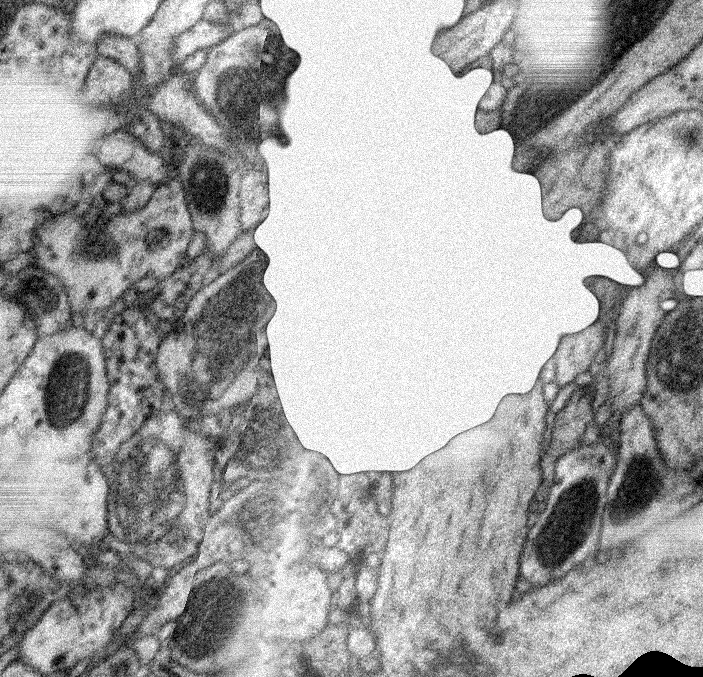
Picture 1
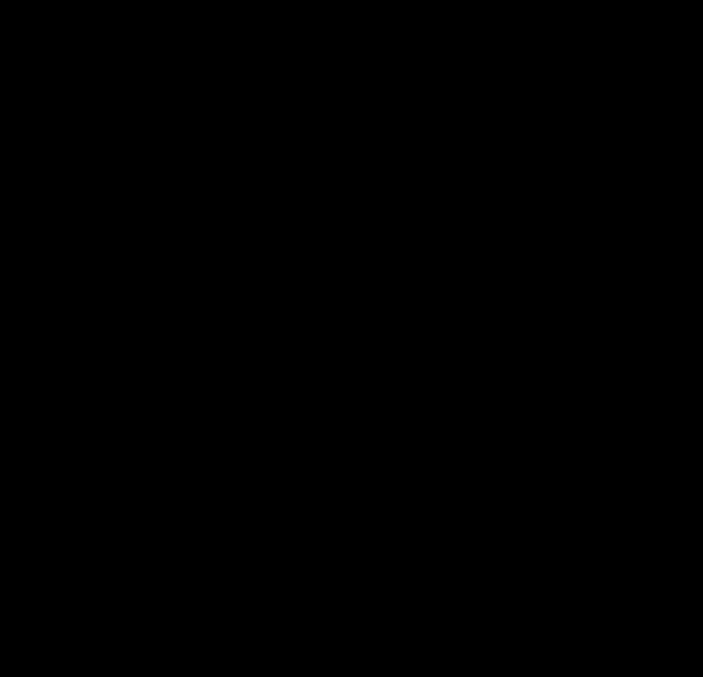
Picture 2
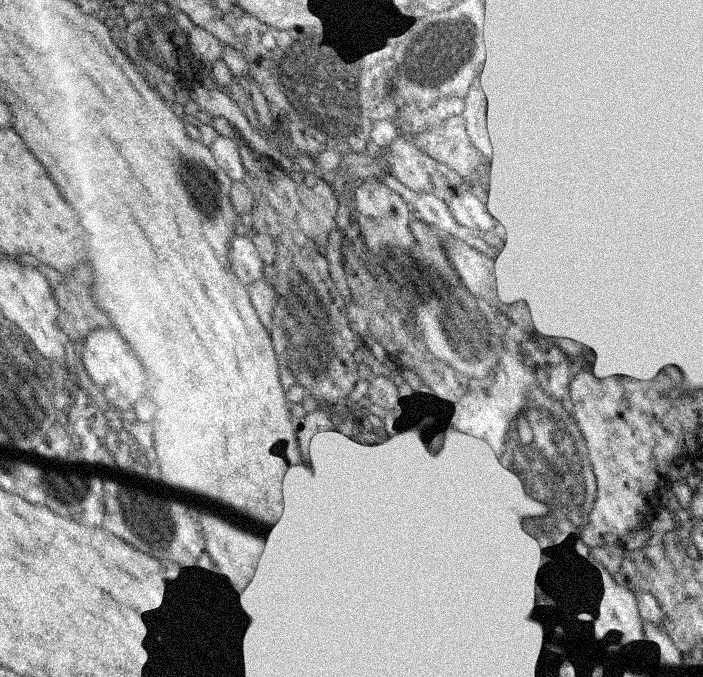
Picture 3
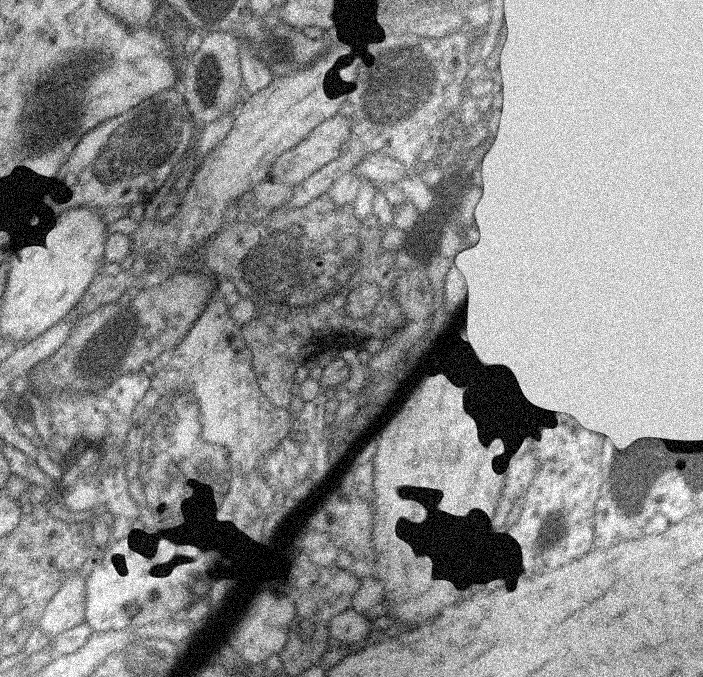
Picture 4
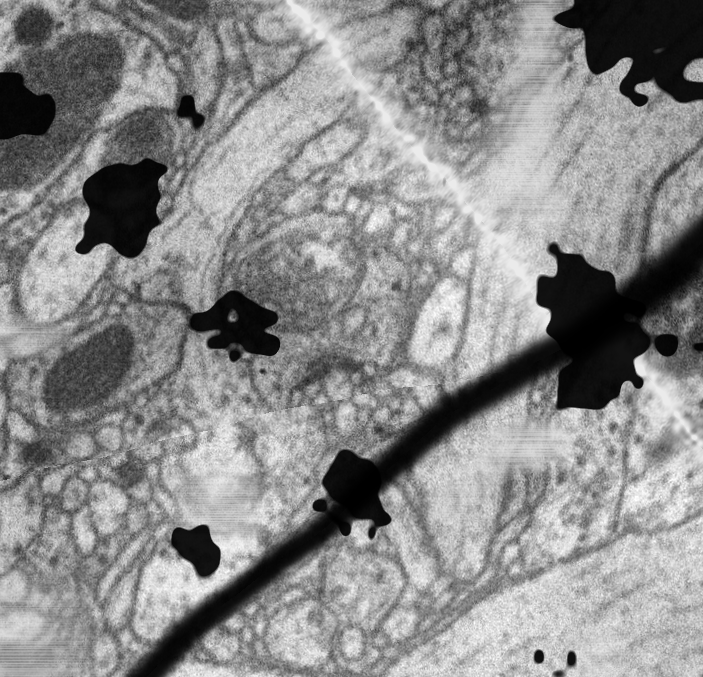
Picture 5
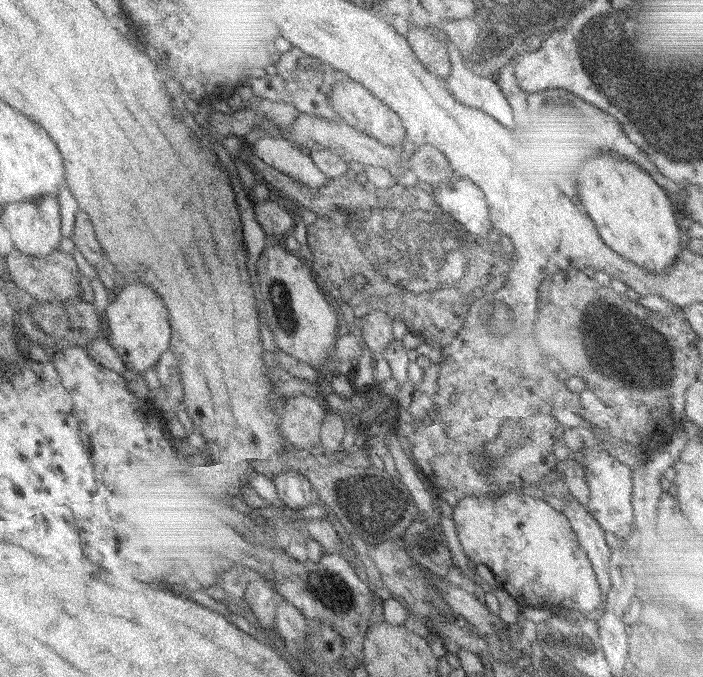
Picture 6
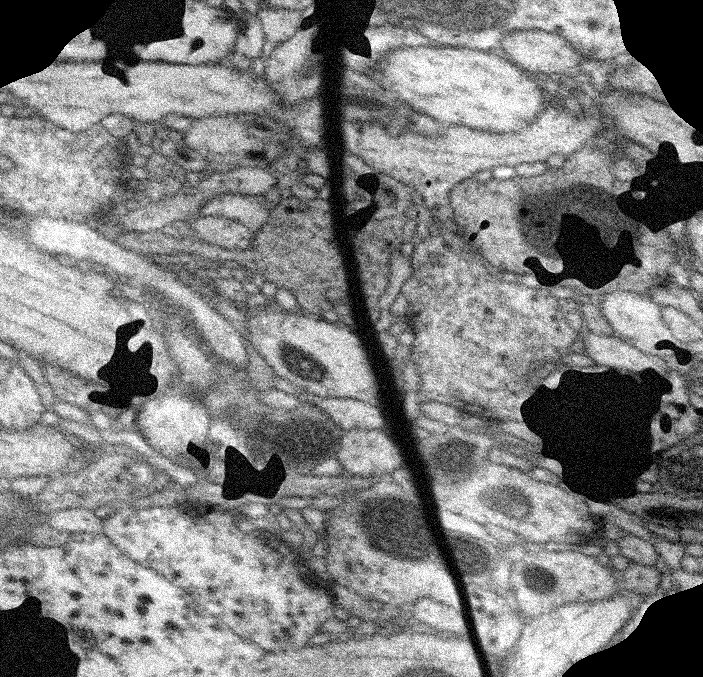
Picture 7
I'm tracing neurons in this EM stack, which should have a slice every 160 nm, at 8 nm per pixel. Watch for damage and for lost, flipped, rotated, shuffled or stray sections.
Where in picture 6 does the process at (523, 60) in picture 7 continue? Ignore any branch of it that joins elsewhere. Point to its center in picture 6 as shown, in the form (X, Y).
(700, 207)

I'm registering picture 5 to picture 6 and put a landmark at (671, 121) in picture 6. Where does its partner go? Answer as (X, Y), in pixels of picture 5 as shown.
(37, 143)

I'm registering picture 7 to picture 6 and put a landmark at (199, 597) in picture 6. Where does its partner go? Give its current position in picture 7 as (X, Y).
(380, 624)

